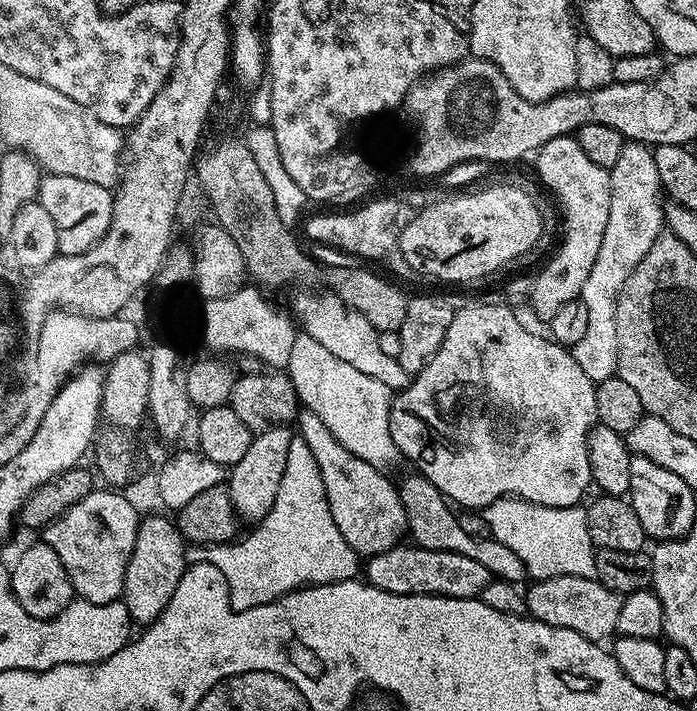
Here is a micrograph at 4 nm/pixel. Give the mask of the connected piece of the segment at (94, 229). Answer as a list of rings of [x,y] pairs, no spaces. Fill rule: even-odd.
[[[66,174],[41,175],[36,200],[50,213],[54,230],[58,232],[58,253],[61,256],[86,254],[106,234],[112,217],[113,193],[98,186],[98,182],[86,182],[82,178],[69,178]]]

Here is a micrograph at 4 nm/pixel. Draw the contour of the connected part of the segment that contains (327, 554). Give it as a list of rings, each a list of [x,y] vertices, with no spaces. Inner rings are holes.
[[[301,438],[290,442],[290,454],[286,458],[286,471],[282,474],[282,482],[278,485],[278,498],[274,498],[274,506],[255,525],[249,536],[241,535],[235,542],[226,544],[210,544],[192,546],[187,549],[189,561],[203,562],[218,566],[222,570],[225,582],[228,583],[228,602],[234,612],[245,612],[254,606],[269,604],[287,592],[313,584],[333,584],[343,580],[351,580],[357,575],[358,556],[352,548],[343,542],[335,542],[330,506],[327,504],[326,490],[323,488],[322,474],[310,447]]]

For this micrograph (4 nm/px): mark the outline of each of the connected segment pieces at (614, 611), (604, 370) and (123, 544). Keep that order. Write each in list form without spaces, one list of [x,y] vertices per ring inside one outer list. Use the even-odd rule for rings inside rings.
[[[559,576],[537,580],[529,585],[524,592],[524,601],[528,607],[527,615],[531,619],[540,620],[549,626],[574,630],[587,640],[597,642],[604,642],[604,639],[607,641],[616,632],[618,613],[622,610],[624,596],[602,586],[596,579]]]
[[[625,142],[622,146],[622,154],[618,154],[618,162],[610,170],[610,219],[606,221],[606,234],[602,234],[602,246],[598,246],[598,258],[594,258],[594,266],[590,270],[590,278],[586,278],[586,286],[582,293],[582,299],[590,310],[590,327],[582,342],[578,342],[570,350],[573,358],[586,370],[586,374],[594,381],[599,382],[617,375],[616,363],[618,354],[618,298],[622,294],[622,286],[626,286],[626,278],[634,274],[634,266],[646,258],[646,250],[654,246],[654,242],[665,231],[664,222],[665,205],[660,204],[662,189],[658,178],[658,166],[654,166],[654,151],[643,142]]]
[[[94,490],[78,502],[78,506],[70,506],[62,518],[58,518],[53,524],[43,529],[43,543],[54,550],[54,554],[62,562],[62,566],[68,575],[68,583],[75,595],[90,603],[109,603],[119,600],[124,594],[124,579],[126,578],[126,566],[130,562],[130,554],[134,550],[134,538],[140,529],[141,513],[136,513],[136,508],[124,496],[119,496],[119,491]]]

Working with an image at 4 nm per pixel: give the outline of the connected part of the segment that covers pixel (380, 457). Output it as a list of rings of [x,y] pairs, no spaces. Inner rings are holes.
[[[302,330],[297,331],[294,338],[286,374],[292,379],[299,403],[318,414],[346,450],[381,470],[398,460],[396,443],[390,434],[393,389],[382,386],[382,382],[370,378],[370,374],[354,370],[354,366],[342,362],[342,358],[334,358],[326,346],[314,342],[314,338]]]

